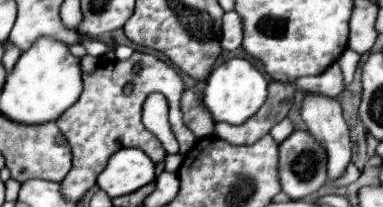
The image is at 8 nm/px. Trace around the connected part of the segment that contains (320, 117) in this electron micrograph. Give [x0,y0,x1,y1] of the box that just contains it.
[302,94,352,182]

